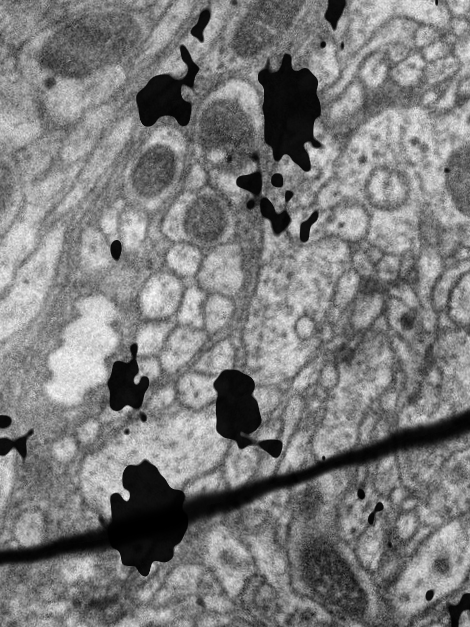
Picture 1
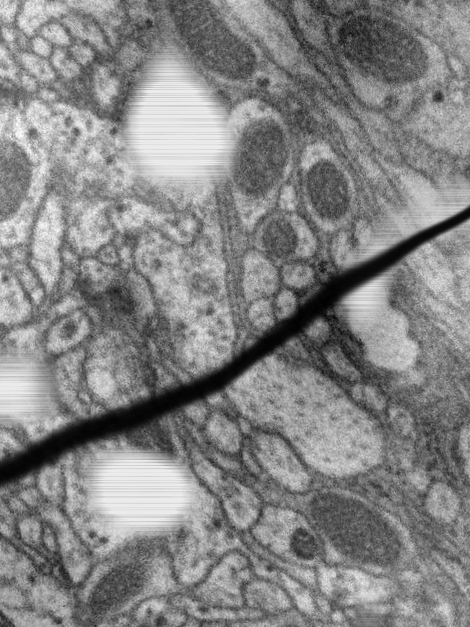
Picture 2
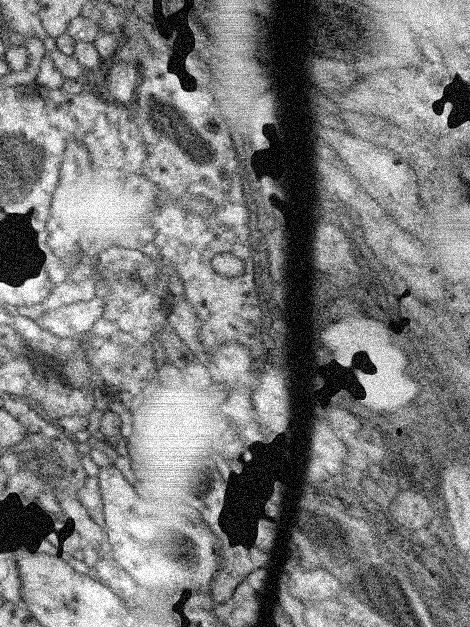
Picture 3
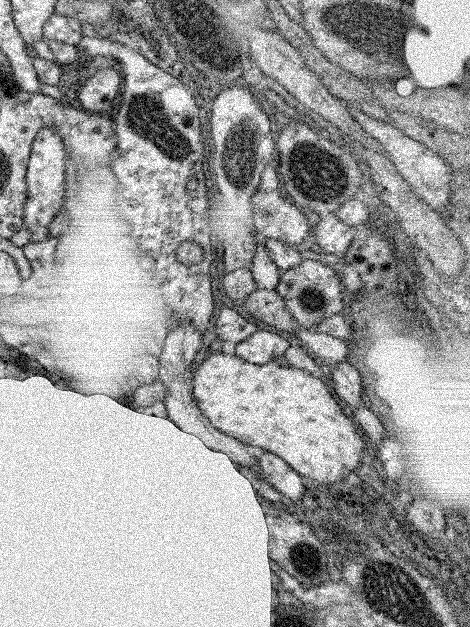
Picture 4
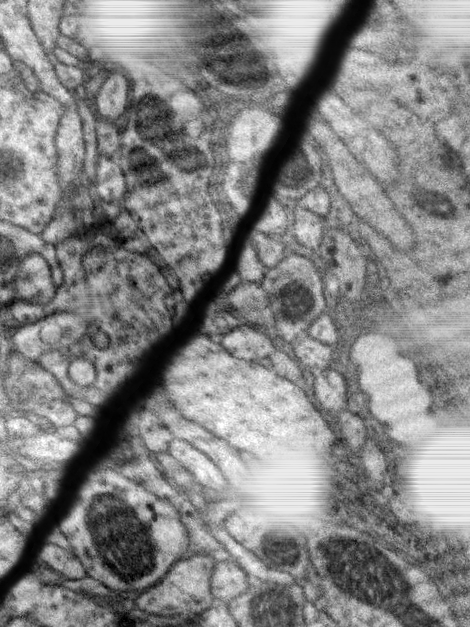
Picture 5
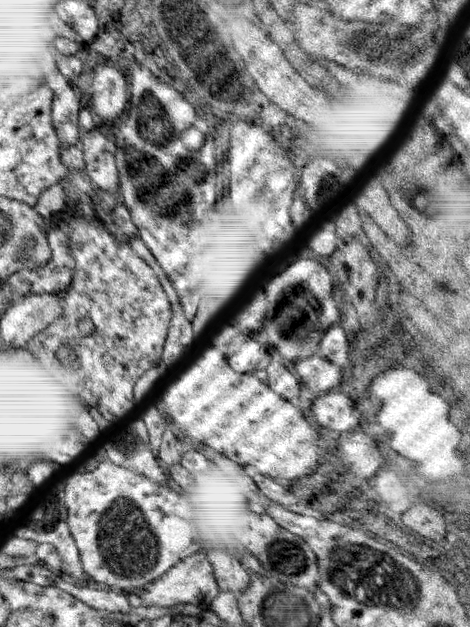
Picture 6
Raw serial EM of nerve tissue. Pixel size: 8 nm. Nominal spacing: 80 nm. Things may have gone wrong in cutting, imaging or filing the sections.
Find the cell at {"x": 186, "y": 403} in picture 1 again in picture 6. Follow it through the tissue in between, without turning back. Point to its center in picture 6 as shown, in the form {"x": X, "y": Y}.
{"x": 244, "y": 356}

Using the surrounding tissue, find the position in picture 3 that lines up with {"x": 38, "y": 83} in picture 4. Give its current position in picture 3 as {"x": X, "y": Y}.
{"x": 68, "y": 81}

